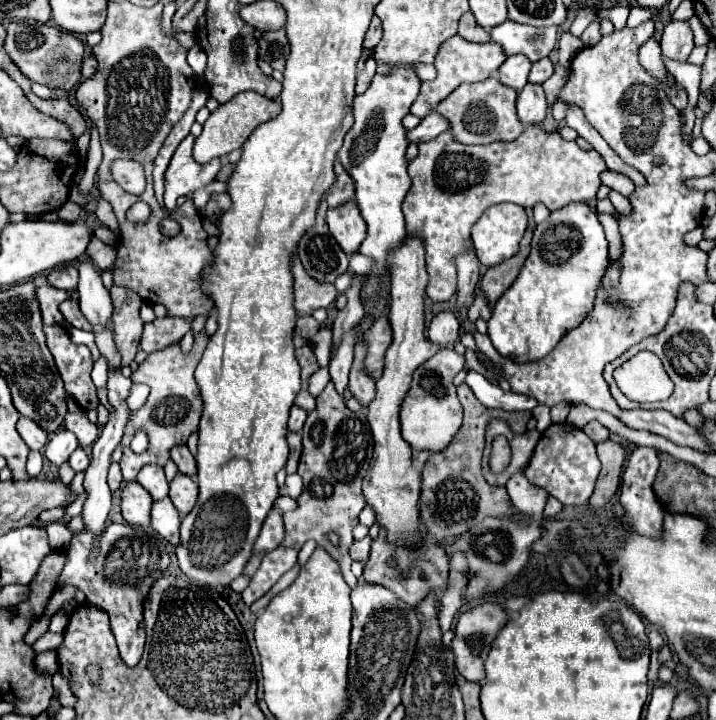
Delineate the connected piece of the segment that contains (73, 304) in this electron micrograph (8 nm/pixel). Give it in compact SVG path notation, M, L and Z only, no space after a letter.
M66 299L66 301L60 305L60 311L62 311L64 319L66 319L70 325L74 325L74 327L78 327L78 329L84 329L84 331L90 331L90 323L84 319L84 315L82 315L82 311L80 311L80 307L78 307L78 301Z

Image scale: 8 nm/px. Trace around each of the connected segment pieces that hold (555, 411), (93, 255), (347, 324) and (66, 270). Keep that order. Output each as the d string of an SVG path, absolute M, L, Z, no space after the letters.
M563 401L550 409L550 415L553 423L566 422L571 405Z
M92 237L92 243L88 245L88 259L90 259L100 271L106 271L106 269L110 269L110 265L114 265L116 249L114 249L112 245L104 245L102 241L98 241L96 237Z
M352 275L352 283L350 289L346 289L346 297L348 303L342 311L338 311L338 317L332 325L332 333L334 333L334 341L332 345L338 345L338 341L342 339L342 335L346 331L352 329L352 325L356 325L362 317L364 317L364 303L362 303L362 281L364 275Z
M66 265L66 267L50 271L46 279L48 279L48 285L72 293L78 285L78 269L74 265Z

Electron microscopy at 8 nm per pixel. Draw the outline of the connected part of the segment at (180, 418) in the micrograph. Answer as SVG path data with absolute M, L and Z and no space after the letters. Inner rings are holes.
M202 331L202 333L198 333L190 355L184 357L180 353L180 345L172 345L172 347L168 347L164 351L156 351L156 353L148 355L138 365L138 369L132 371L130 379L138 381L138 383L146 383L150 387L150 395L148 395L148 401L144 403L144 407L130 415L130 421L128 421L124 437L122 437L122 445L126 447L124 457L120 461L124 481L136 481L138 471L148 463L164 465L170 459L170 449L174 445L178 445L178 443L186 443L190 433L198 431L198 421L200 421L200 413L202 413L202 401L200 401L198 385L194 381L194 369L196 369L200 357L202 357L206 341L208 341L208 337ZM138 431L146 431L148 441L150 441L148 449L144 453L140 453L140 455L134 453L132 449L128 449L132 437Z

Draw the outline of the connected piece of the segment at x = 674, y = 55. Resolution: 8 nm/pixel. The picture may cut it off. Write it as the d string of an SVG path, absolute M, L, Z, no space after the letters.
M672 21L672 23L668 23L664 33L662 33L660 45L662 45L662 55L664 57L686 61L688 55L694 49L692 29L690 29L688 21Z

